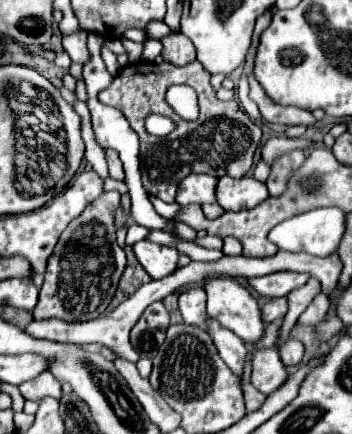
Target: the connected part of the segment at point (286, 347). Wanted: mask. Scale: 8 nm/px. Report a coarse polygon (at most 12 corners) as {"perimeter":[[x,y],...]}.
{"perimeter":[[287,339],[279,355],[285,365],[297,365],[303,357],[303,343]]}

